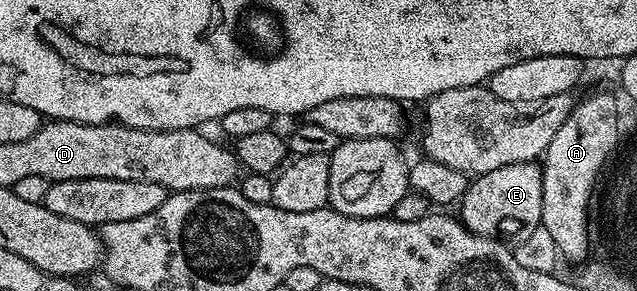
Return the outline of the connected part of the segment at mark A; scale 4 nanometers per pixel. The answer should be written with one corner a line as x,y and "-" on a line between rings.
601,90
580,99
575,109
561,122
561,130
553,134
546,152
541,157
543,193
541,227
553,234
553,242
559,247
559,256
567,260
586,261
589,256
587,243
587,190
592,176
599,168
604,153
615,140
615,117
609,91

